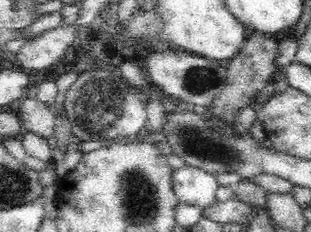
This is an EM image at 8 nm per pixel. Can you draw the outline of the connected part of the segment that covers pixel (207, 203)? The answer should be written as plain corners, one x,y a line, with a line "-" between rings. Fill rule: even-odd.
186,165
174,170
172,183
178,203
197,207
202,215
218,202
215,195
219,183
213,173

